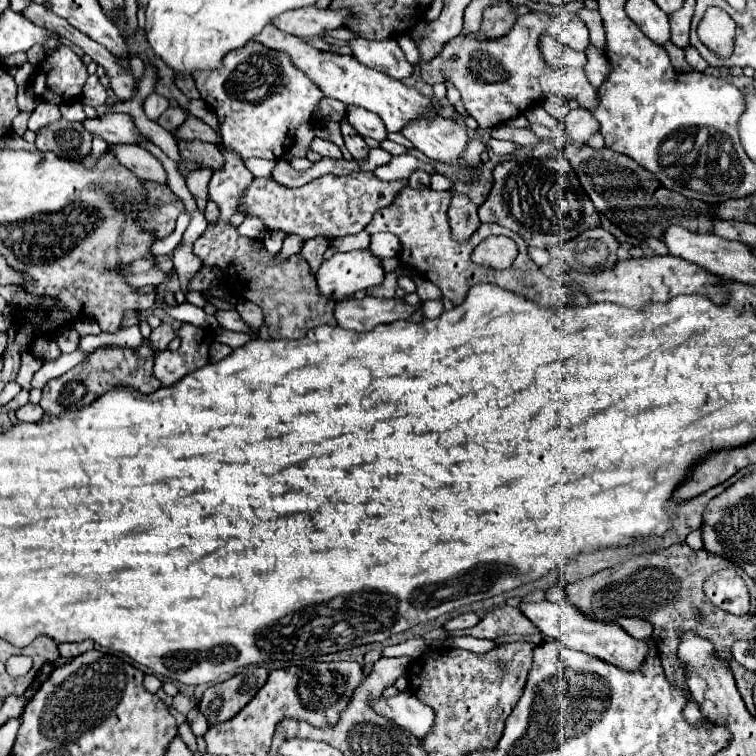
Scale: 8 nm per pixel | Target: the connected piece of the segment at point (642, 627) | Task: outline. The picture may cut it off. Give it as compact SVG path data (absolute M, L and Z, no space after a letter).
M619 618L619 626L637 640L645 640L651 636L651 624L641 618Z

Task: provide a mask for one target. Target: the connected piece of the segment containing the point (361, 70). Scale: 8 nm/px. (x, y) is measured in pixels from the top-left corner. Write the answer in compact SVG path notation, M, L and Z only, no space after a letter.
M267 24L255 36L255 40L261 42L263 46L267 46L267 48L285 50L291 56L291 60L295 62L295 66L299 66L299 70L307 72L307 76L329 98L335 98L335 100L339 100L343 104L355 104L355 106L361 106L361 108L377 114L385 122L385 128L389 132L401 132L409 122L425 118L427 112L433 112L437 116L441 114L439 106L435 104L435 100L429 98L429 96L423 96L417 88L409 88L403 82L399 82L399 80L395 80L395 78L391 78L391 76L387 76L387 74L383 74L379 70L367 68L361 62L357 62L353 56L315 50L309 44L305 44L301 38L285 34L279 28L275 28L273 24Z

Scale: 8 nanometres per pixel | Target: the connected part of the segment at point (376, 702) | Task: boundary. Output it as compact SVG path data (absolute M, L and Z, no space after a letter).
M411 690L399 692L397 696L385 698L377 696L371 698L371 708L379 712L379 716L385 716L387 720L395 722L403 730L415 734L417 738L425 738L427 732L433 726L433 712L429 706L419 702Z

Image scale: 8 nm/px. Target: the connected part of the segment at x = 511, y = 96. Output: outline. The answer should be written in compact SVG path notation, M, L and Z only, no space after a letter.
M543 12L519 16L511 32L499 40L481 42L473 34L459 34L443 46L437 58L419 66L421 78L427 84L443 82L445 76L451 78L455 88L461 92L465 110L477 120L479 128L491 128L495 124L507 122L543 100L541 76L549 66L539 54L539 38L545 34L547 22L551 22L551 18L551 14Z

